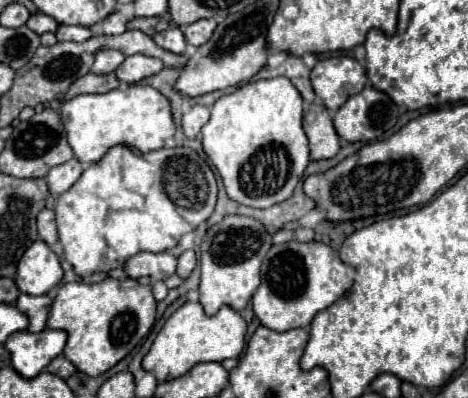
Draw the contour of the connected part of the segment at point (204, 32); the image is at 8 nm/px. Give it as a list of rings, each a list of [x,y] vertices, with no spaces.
[[[196,20],[196,22],[192,22],[184,30],[186,42],[192,44],[192,46],[206,44],[210,40],[214,28],[216,28],[216,20]]]

